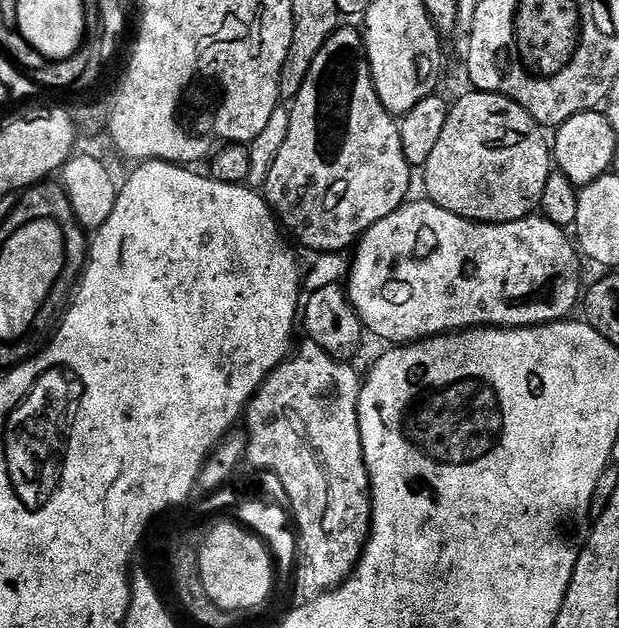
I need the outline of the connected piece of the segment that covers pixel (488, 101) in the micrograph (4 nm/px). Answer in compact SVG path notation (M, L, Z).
M468 90L460 101L448 109L446 126L435 144L430 158L424 163L424 188L427 199L478 224L505 224L525 220L540 208L547 180L554 173L554 156L550 144L544 141L541 125L524 108L508 96L496 92Z

